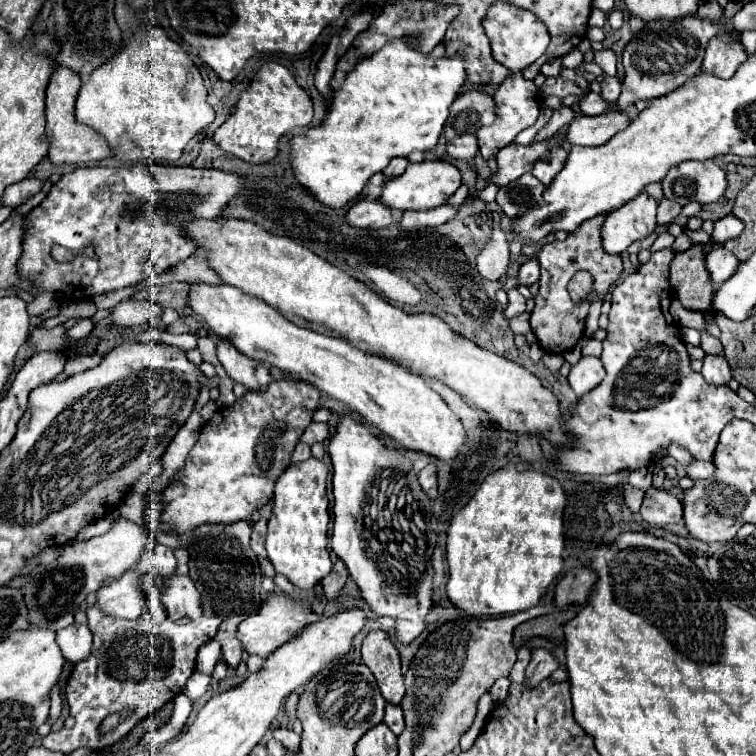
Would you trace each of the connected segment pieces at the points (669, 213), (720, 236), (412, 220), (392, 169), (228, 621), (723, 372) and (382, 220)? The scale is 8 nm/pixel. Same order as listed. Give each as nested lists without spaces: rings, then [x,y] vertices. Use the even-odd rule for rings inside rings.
[[[660,199],[660,205],[658,205],[658,225],[670,225],[682,211],[682,205],[680,203],[672,203],[670,199]]]
[[[726,215],[726,217],[722,217],[722,219],[718,219],[718,221],[714,223],[712,239],[714,239],[716,243],[724,243],[726,239],[740,235],[742,229],[744,229],[744,225],[742,225],[734,215]]]
[[[442,205],[432,211],[406,211],[398,223],[402,231],[414,231],[422,227],[438,227],[456,215],[456,207]]]
[[[396,157],[396,159],[390,161],[390,165],[382,173],[384,173],[386,179],[392,179],[392,177],[402,175],[406,171],[406,167],[408,167],[408,159],[406,157]]]
[[[250,521],[240,523],[204,523],[204,527],[196,527],[188,539],[190,553],[190,579],[194,581],[198,593],[202,595],[204,613],[216,613],[222,619],[216,641],[222,645],[222,657],[228,667],[236,667],[242,661],[242,643],[236,637],[236,627],[260,609],[262,601],[262,571],[258,565],[256,553],[250,549]]]
[[[706,355],[704,357],[704,367],[702,367],[702,377],[712,383],[712,385],[728,385],[732,379],[732,369],[724,357],[716,355]]]
[[[358,201],[346,213],[346,223],[354,229],[382,229],[392,223],[390,209],[378,201]]]

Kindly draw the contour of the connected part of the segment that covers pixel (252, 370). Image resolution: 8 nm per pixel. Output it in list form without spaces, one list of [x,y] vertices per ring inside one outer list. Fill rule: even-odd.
[[[228,339],[218,341],[216,353],[218,353],[218,361],[226,369],[228,377],[236,383],[246,385],[250,391],[264,389],[272,381],[270,371],[268,371],[266,365],[262,365],[262,363],[246,357],[244,353],[236,351],[236,347],[232,347],[228,343]]]

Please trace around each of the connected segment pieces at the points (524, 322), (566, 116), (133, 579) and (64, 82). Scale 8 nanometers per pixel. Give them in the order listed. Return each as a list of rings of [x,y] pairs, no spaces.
[[[525,311],[521,320],[510,320],[509,326],[514,335],[526,335],[531,330],[530,313]]]
[[[560,107],[560,109],[556,109],[554,115],[550,117],[548,125],[536,135],[536,141],[548,139],[548,137],[552,137],[554,133],[558,133],[562,127],[566,127],[566,125],[574,119],[574,115],[576,115],[576,113],[572,111],[572,107]]]
[[[126,571],[118,579],[98,589],[98,605],[110,615],[138,619],[146,611],[146,593],[142,589],[146,573]]]
[[[56,67],[50,87],[46,89],[46,135],[50,139],[50,151],[48,159],[54,165],[74,165],[74,163],[88,163],[88,161],[100,161],[112,155],[112,149],[108,147],[106,139],[98,131],[92,131],[92,127],[84,127],[82,123],[76,123],[74,117],[74,101],[81,87],[81,79],[66,67]]]

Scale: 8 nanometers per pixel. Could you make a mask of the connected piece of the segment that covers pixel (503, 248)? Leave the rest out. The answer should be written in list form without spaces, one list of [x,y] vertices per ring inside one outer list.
[[[493,212],[490,215],[493,229],[492,239],[484,247],[484,251],[480,251],[476,265],[478,265],[480,275],[484,275],[484,279],[502,279],[508,269],[510,251],[508,251],[508,241],[506,241],[504,231],[500,231],[500,214]]]

